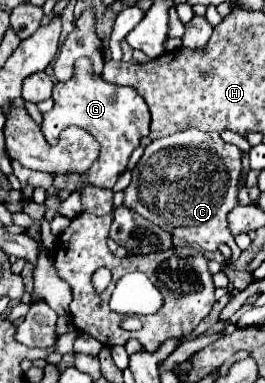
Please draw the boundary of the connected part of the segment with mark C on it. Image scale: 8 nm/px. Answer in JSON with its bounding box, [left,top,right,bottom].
[125,129,241,253]

